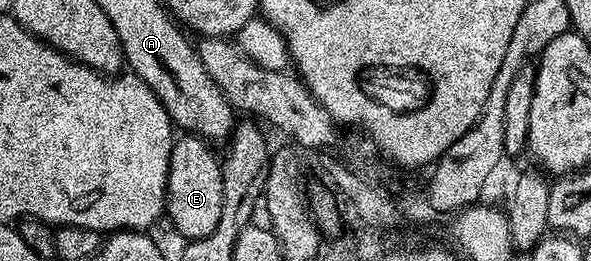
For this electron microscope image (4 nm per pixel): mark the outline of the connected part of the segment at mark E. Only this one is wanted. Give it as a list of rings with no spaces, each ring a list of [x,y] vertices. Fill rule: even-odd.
[[[185,134],[174,139],[169,155],[169,173],[165,183],[165,212],[167,220],[186,241],[207,238],[219,226],[223,214],[223,178],[221,160],[216,157],[210,145],[195,134]],[[209,147],[209,148],[208,148]]]

